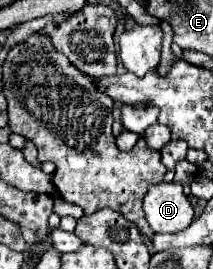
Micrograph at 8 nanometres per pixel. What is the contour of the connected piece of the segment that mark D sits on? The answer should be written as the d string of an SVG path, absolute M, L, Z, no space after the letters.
M176 182L150 186L144 196L144 212L150 228L162 234L180 232L194 220L194 208Z

